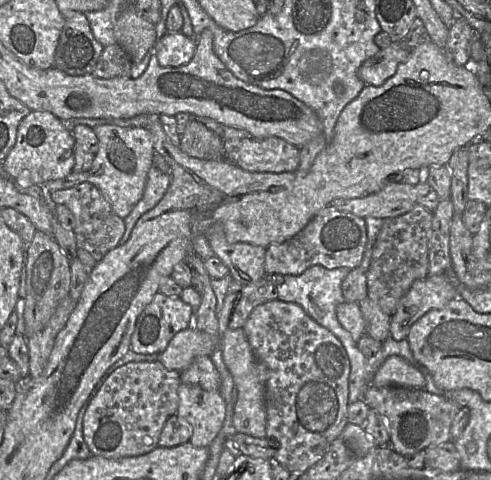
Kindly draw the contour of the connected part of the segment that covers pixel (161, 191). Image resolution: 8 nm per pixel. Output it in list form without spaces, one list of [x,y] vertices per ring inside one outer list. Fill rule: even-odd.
[[[154,164],[150,167],[144,193],[138,203],[133,207],[130,214],[125,217],[125,232],[120,245],[130,238],[133,228],[138,219],[147,211],[151,210],[162,199],[170,184],[170,175],[160,171]]]

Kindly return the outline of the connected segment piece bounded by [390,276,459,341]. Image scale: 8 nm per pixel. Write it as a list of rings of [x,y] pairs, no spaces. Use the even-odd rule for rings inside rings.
[[[428,276],[413,282],[410,289],[400,300],[396,312],[390,319],[390,335],[396,341],[405,340],[411,326],[424,314],[435,309],[443,308],[451,300],[458,298],[458,285],[456,281],[446,279],[444,276]]]

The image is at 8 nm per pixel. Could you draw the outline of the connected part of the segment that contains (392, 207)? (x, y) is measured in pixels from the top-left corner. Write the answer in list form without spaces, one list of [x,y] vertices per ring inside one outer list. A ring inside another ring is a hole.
[[[402,182],[389,183],[368,196],[353,199],[339,198],[333,200],[330,205],[363,219],[366,217],[389,219],[409,212],[418,199],[431,190],[427,182],[415,185]]]

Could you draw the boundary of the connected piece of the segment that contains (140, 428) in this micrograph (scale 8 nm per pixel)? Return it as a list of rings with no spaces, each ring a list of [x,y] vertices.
[[[159,361],[129,362],[114,370],[105,380],[96,395],[92,398],[84,415],[83,438],[92,455],[102,456],[110,459],[117,459],[122,457],[139,456],[142,454],[146,454],[158,447],[158,440],[165,422],[170,416],[173,416],[177,413],[179,406],[178,388],[180,383],[180,372],[172,369],[167,369]]]

